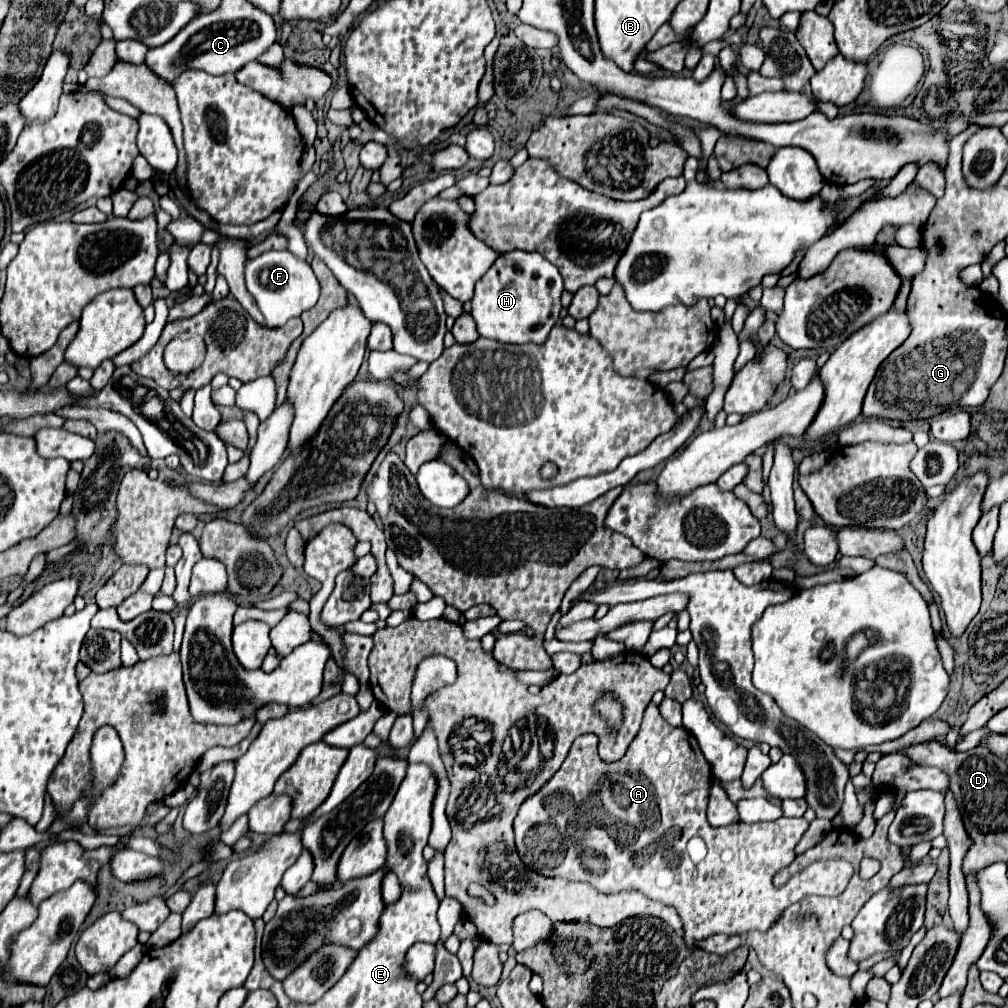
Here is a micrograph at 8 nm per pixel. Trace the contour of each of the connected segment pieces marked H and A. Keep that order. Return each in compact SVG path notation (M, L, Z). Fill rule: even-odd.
M509 251L503 253L493 267L475 283L475 295L471 299L471 317L477 323L481 337L501 343L543 343L551 327L559 321L563 279L555 265L543 259L539 253Z
M649 703L647 711L645 711L645 725L641 725L639 729L639 735L635 735L635 739L631 741L631 745L627 747L627 753L613 761L613 763L605 763L603 759L599 759L597 755L597 735L581 735L573 741L573 747L567 755L567 759L563 761L561 769L533 795L529 797L517 817L515 817L515 845L517 845L517 851L519 851L519 857L523 859L523 863L527 867L531 867L533 871L541 873L541 875L547 875L547 877L565 877L569 881L587 881L591 883L593 887L597 887L597 891L601 893L613 893L613 891L623 891L623 889L637 889L641 891L643 895L647 895L649 899L655 899L655 901L663 901L671 907L677 909L679 917L683 919L683 937L685 937L685 943L689 949L693 949L695 941L699 939L705 939L709 935L715 935L715 933L725 933L725 935L735 935L735 933L745 933L749 929L759 929L759 931L765 931L769 929L781 915L781 911L788 907L791 903L783 903L783 893L779 889L775 889L775 885L771 883L773 875L787 867L793 859L795 859L795 845L799 843L799 839L803 837L803 833L807 831L809 823L799 817L799 819L789 819L789 817L781 817L777 821L769 821L769 823L753 823L753 825L747 825L747 823L731 823L727 827L711 827L707 823L707 803L709 803L709 787L711 787L711 767L707 767L707 761L703 759L703 753L699 751L699 745L695 741L695 737L685 729L685 727L671 727L667 721L663 721L663 717L659 715L659 709L655 703ZM691 837L701 837L705 843L707 843L707 857L701 861L701 863L693 863L691 857L687 855L687 841ZM729 851L731 853L731 859L725 859L723 853Z

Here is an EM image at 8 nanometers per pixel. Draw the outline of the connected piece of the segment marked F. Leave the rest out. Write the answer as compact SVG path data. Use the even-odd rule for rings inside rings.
M267 251L245 263L245 287L255 297L269 327L283 327L289 319L311 309L319 299L319 281L313 269L289 251Z

